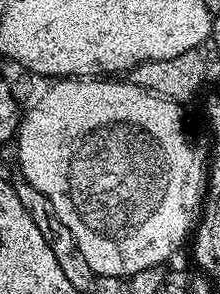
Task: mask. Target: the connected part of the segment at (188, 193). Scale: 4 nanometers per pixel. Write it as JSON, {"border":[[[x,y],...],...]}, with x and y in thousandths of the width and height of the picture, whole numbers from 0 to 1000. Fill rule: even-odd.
{"border":[[[282,265],[245,286],[105,391],[82,429],[73,493],[82,490],[82,558],[100,568],[95,609],[123,612],[218,687],[236,687],[236,714],[273,728],[273,755],[327,782],[327,810],[345,810],[345,837],[364,837],[364,864],[382,864],[382,891],[427,922],[432,939],[550,939],[582,946],[618,932],[618,918],[673,918],[673,905],[750,901],[755,881],[823,837],[850,827],[891,762],[891,724],[909,707],[900,663],[927,653],[927,571],[900,561],[882,534],[882,503],[827,439],[827,378],[786,340],[750,340],[700,313],[664,313],[636,293],[559,279],[536,265]]]}

